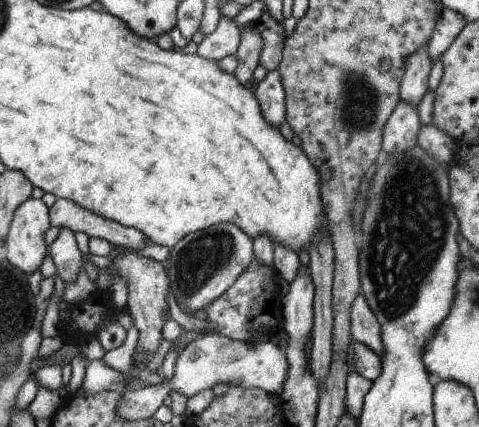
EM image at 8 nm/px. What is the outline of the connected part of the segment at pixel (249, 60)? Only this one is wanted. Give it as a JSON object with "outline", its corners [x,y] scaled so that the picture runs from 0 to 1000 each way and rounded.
{"outline":[[[518,52],[501,61],[503,94],[491,124],[497,138],[497,157],[491,162],[489,176],[514,197],[528,178],[530,162],[541,152],[543,124],[549,117],[553,96],[532,66],[530,52]]]}

